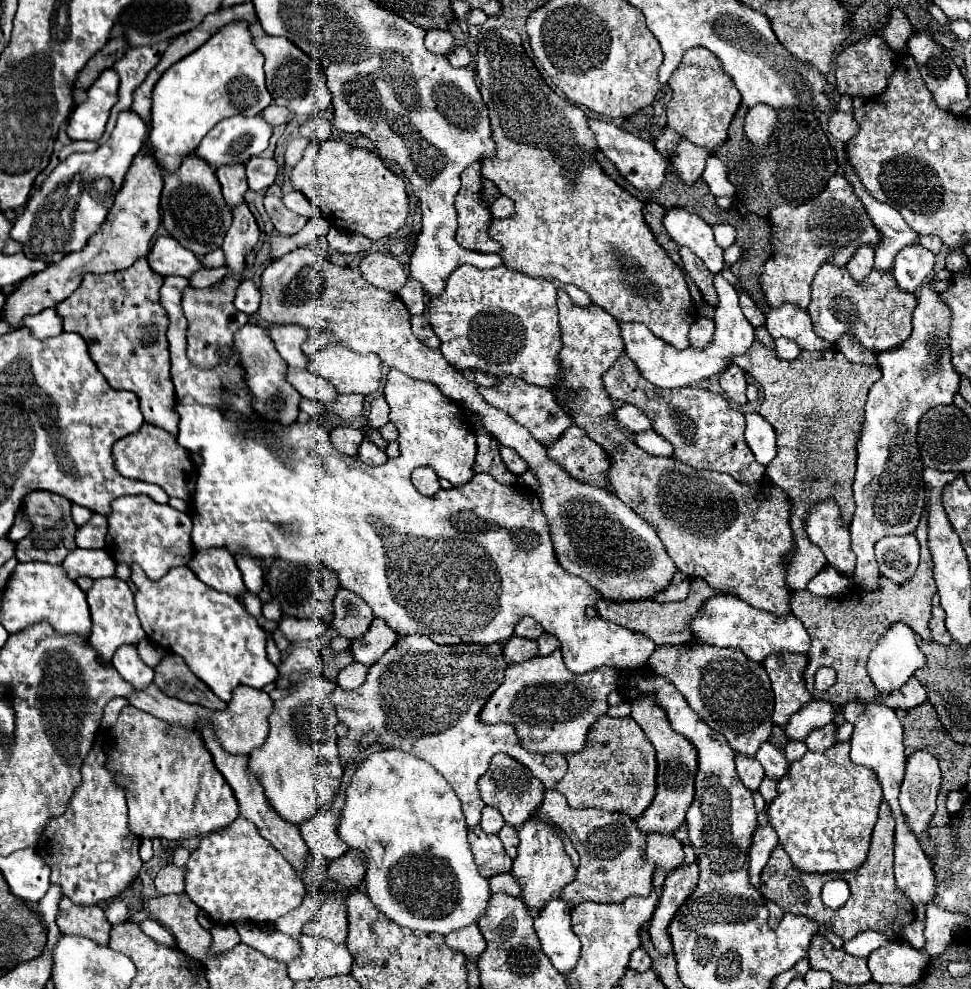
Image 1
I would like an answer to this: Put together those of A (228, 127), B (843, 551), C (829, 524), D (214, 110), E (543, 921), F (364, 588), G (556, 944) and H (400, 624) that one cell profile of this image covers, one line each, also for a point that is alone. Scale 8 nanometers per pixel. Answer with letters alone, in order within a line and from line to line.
A
B C
D
E G
F H

